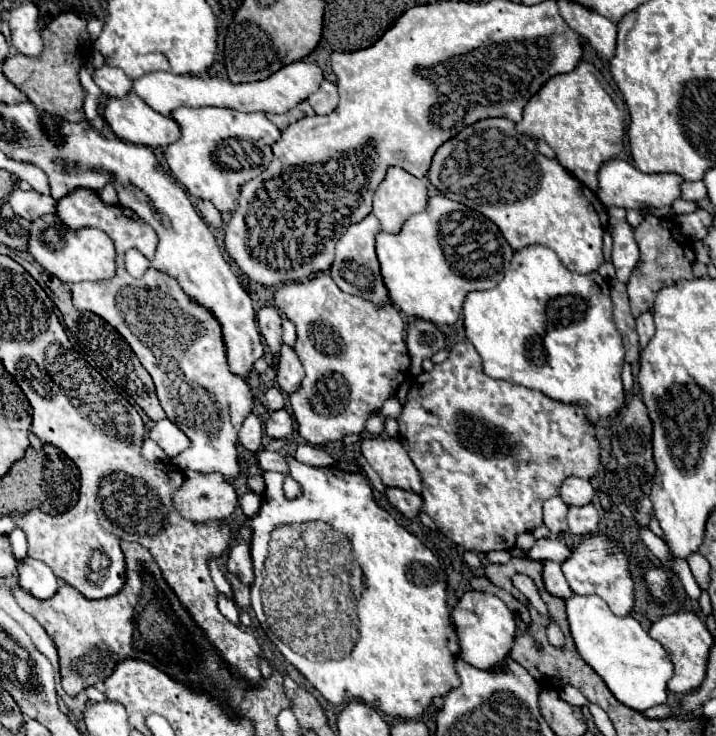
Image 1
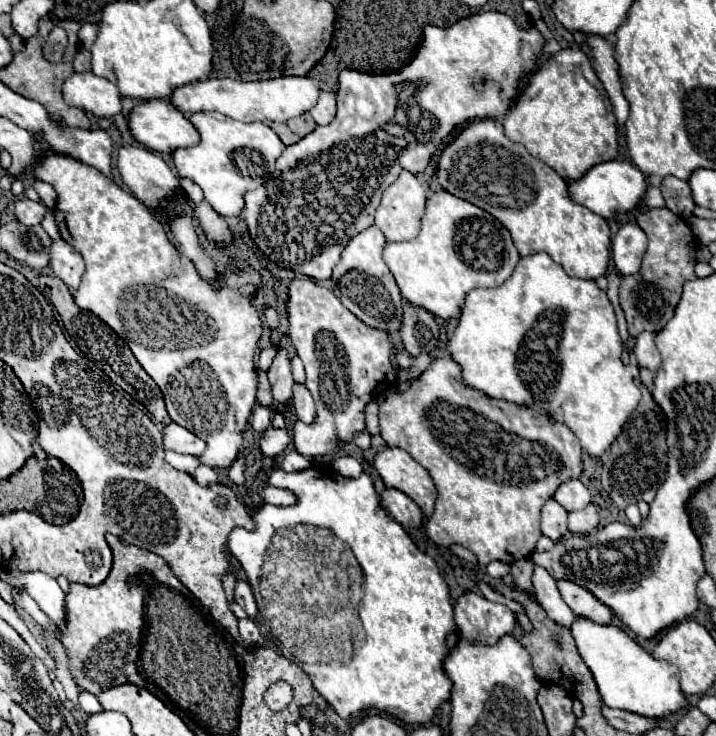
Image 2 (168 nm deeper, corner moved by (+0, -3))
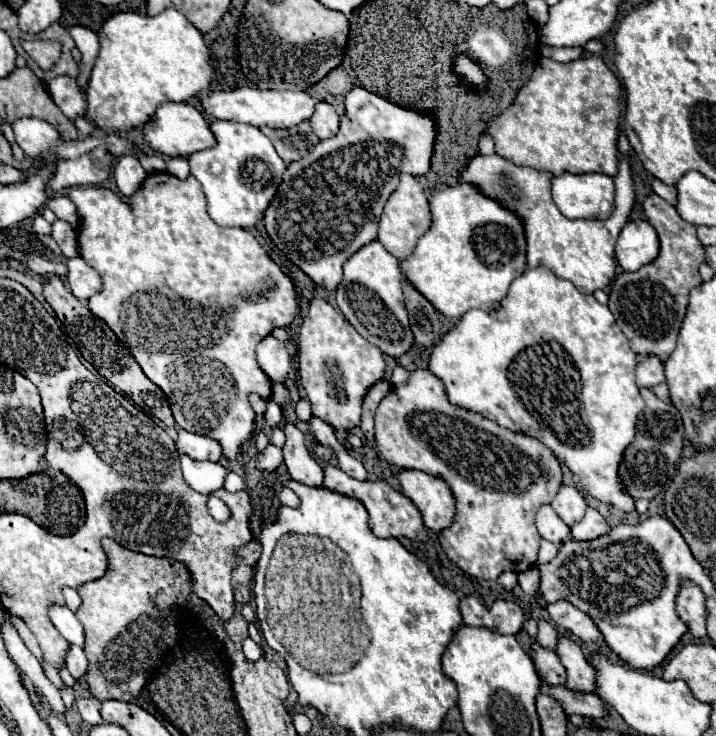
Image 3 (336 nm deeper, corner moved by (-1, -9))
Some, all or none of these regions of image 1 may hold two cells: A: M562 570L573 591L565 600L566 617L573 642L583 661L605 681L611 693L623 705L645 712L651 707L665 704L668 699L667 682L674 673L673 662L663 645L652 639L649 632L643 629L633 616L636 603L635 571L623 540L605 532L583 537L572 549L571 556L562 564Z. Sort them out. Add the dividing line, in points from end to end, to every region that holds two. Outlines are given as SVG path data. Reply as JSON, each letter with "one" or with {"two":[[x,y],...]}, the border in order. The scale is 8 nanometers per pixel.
{"A":{"two":[[573,594],[597,594],[610,610],[618,616],[632,615]]}}

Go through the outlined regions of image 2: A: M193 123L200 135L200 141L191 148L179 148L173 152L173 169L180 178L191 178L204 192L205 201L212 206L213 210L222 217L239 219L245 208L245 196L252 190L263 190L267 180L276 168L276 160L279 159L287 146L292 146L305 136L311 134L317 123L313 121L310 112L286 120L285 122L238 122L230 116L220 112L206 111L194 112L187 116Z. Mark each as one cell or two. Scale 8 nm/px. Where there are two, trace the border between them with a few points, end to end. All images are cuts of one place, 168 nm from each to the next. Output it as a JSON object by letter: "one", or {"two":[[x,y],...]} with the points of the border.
{"A":{"two":[[265,122],[276,135],[285,147]]}}

